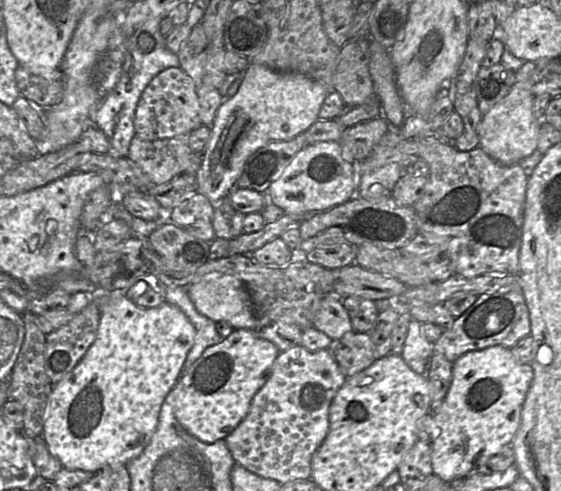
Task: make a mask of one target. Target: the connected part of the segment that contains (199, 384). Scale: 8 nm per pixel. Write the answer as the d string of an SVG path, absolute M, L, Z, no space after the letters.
M235 329L220 343L208 347L176 383L175 417L191 435L205 443L225 439L247 416L256 393L268 380L280 351L253 330Z

